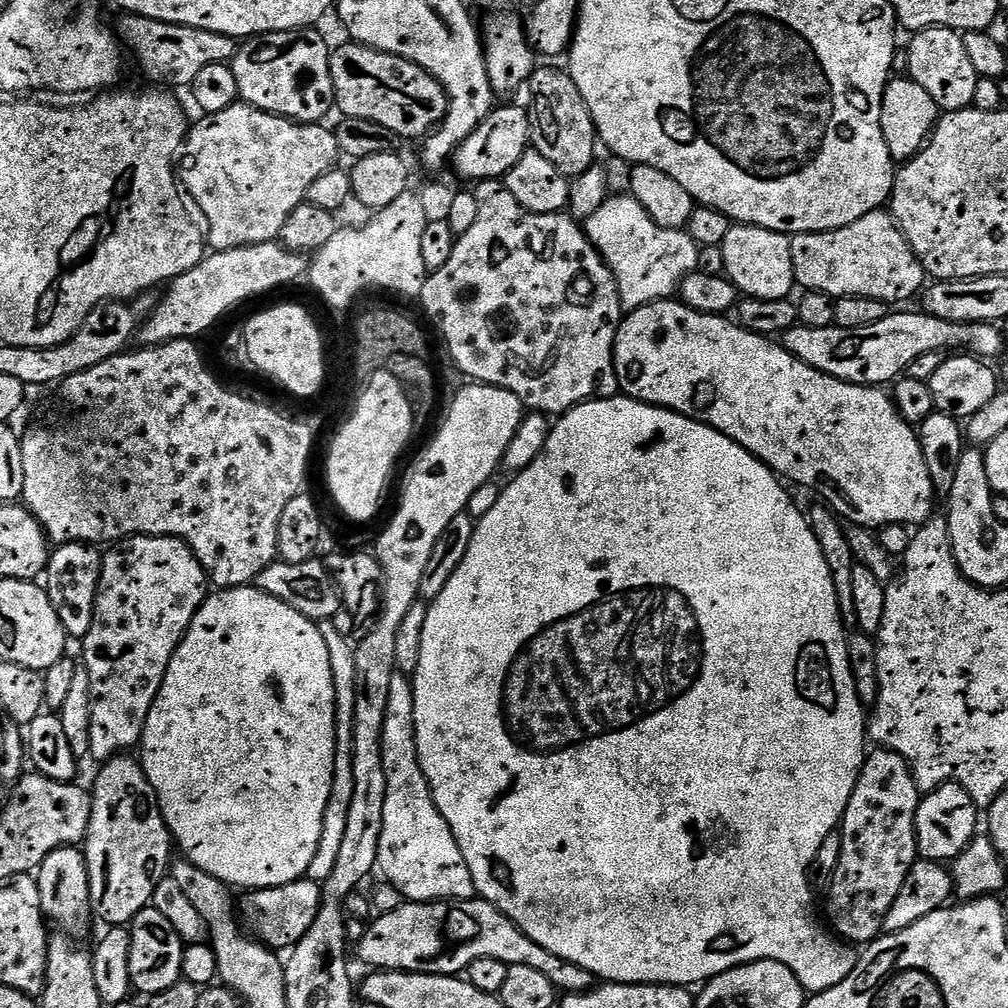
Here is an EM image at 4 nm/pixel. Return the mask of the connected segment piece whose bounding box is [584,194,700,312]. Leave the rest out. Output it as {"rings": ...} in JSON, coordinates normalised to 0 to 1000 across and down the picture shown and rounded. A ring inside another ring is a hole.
{"rings":[[[625,192],[603,195],[589,213],[582,216],[579,227],[609,271],[615,302],[620,309],[668,295],[680,275],[693,267],[694,246],[687,234],[678,227],[653,223]]]}

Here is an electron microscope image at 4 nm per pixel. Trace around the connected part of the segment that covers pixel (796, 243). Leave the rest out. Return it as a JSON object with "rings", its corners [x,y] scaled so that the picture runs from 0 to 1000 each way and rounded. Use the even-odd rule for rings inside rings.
{"rings":[[[884,209],[864,210],[831,228],[791,230],[785,240],[791,283],[803,290],[814,290],[826,296],[867,296],[885,304],[888,298],[901,298],[918,285],[918,268]]]}

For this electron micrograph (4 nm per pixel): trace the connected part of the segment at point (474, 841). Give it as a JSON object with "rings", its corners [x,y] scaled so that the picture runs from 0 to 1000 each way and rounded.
{"rings":[[[620,392],[614,395],[588,395],[576,404],[566,405],[553,417],[556,418],[547,422],[540,444],[526,463],[511,469],[505,475],[508,477],[499,481],[494,498],[490,498],[490,506],[475,513],[458,558],[450,565],[446,577],[442,577],[438,589],[424,600],[425,608],[417,623],[417,652],[413,655],[413,671],[408,672],[417,759],[429,781],[431,796],[438,812],[442,812],[458,843],[458,851],[462,851],[462,859],[470,871],[475,892],[485,893],[491,901],[498,903],[498,907],[505,909],[520,926],[530,931],[534,938],[542,938],[546,946],[554,946],[554,950],[562,950],[562,954],[569,954],[585,962],[599,974],[694,978],[726,960],[735,960],[750,952],[767,952],[779,956],[803,985],[823,982],[849,961],[851,944],[844,936],[813,918],[810,910],[810,897],[806,894],[807,874],[804,866],[810,856],[812,843],[815,843],[815,835],[819,835],[823,826],[830,824],[836,814],[837,805],[853,771],[853,761],[859,753],[859,700],[853,694],[847,677],[841,648],[841,627],[837,623],[839,615],[833,606],[829,575],[815,550],[815,542],[806,521],[801,511],[797,507],[794,509],[793,502],[782,493],[775,473],[751,452],[745,452],[735,440],[703,421],[697,421],[695,417],[666,409],[663,405],[637,403],[636,398]]]}

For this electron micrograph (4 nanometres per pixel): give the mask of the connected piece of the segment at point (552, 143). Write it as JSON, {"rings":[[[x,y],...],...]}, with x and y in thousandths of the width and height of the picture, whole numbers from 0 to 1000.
{"rings":[[[533,66],[532,70],[528,72],[527,82],[532,83],[532,100],[529,101],[528,107],[526,106],[527,146],[536,151],[538,157],[546,157],[546,161],[550,161],[550,165],[554,165],[554,169],[558,169],[560,175],[564,177],[575,175],[581,168],[588,166],[590,159],[587,158],[591,155],[591,147],[593,148],[591,126],[587,120],[583,102],[577,97],[573,85],[569,85],[567,74],[559,66]]]}

